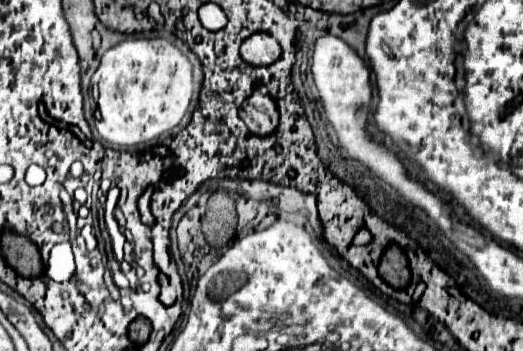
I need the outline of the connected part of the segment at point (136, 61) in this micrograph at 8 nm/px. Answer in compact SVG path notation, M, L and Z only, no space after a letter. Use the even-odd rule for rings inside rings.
M155 29L144 35L128 35L101 57L101 65L91 79L96 84L91 94L95 101L98 99L101 111L101 121L95 124L100 141L115 150L143 152L176 135L191 121L203 78L197 56L173 33Z

